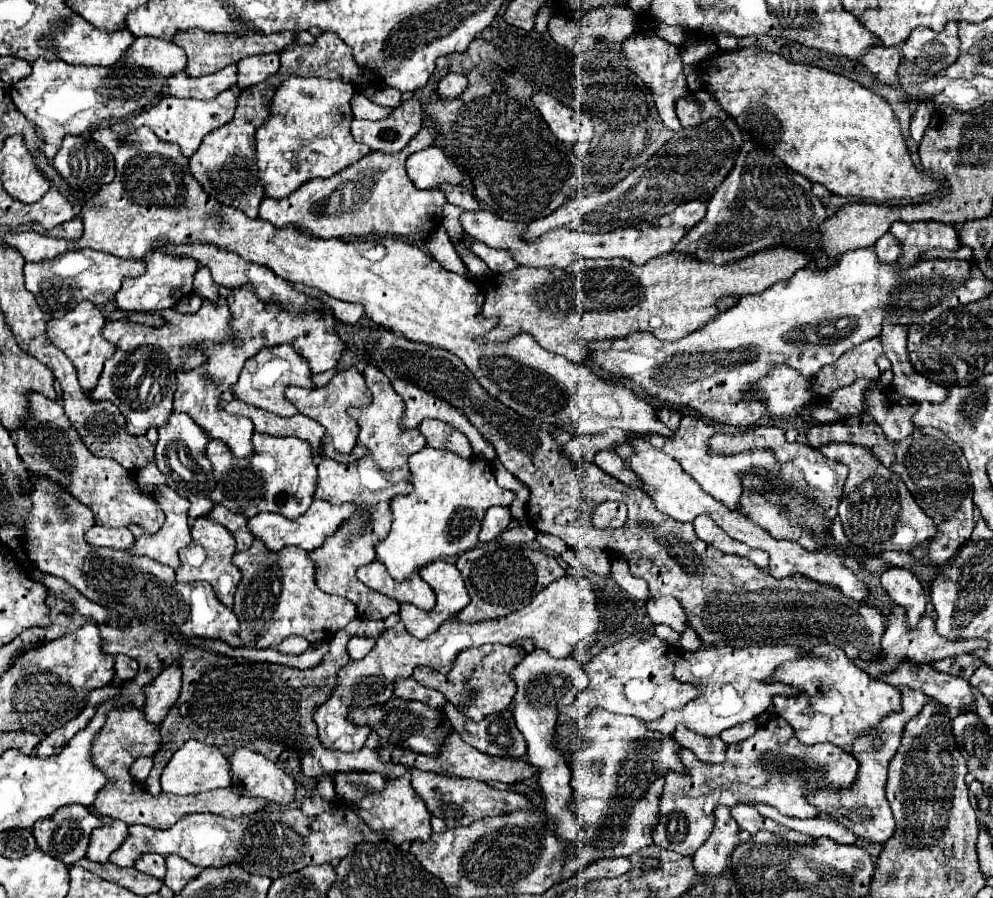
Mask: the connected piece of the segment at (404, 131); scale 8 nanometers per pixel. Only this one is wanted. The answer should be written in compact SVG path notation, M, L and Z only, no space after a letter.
M420 100L402 102L392 116L380 122L352 120L352 136L356 142L366 144L372 152L396 154L420 132L422 128L422 104Z

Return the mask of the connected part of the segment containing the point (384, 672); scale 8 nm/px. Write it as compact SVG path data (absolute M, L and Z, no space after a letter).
M566 574L552 584L548 584L540 594L536 594L534 602L522 610L516 610L504 618L482 620L482 622L452 622L446 620L438 632L432 636L418 640L412 636L402 622L394 628L388 628L376 640L376 646L358 662L350 660L346 668L338 672L338 682L330 700L326 700L314 714L318 718L318 738L324 748L342 750L342 752L356 752L364 746L370 728L354 726L346 718L348 706L372 706L384 704L392 696L392 686L396 678L412 676L416 666L432 666L438 672L446 674L452 666L456 656L472 646L482 644L514 644L518 640L534 640L534 648L550 652L554 658L566 658L574 652L574 648L590 638L598 630L598 610L596 610L596 590L588 578L578 578Z

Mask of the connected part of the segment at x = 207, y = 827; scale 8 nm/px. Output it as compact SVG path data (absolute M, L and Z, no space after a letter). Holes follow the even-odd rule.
M344 806L322 812L320 816L306 816L300 808L260 810L256 814L238 818L224 818L216 814L188 814L168 830L132 824L128 828L128 838L116 852L110 854L110 862L118 866L134 866L134 862L146 852L156 852L160 856L176 854L202 870L210 866L222 868L228 864L238 864L250 874L262 874L274 880L282 874L298 872L308 864L338 862L348 856L358 844L378 842L384 838L384 832L368 828L368 824L356 812ZM314 820L318 820L318 830L314 830Z

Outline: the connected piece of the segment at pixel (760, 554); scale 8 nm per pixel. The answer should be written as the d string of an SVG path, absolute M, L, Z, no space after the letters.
M698 516L694 520L694 532L700 540L704 540L706 544L722 550L724 554L736 554L736 556L744 556L744 558L750 558L756 566L760 568L766 568L768 566L768 554L764 550L756 550L756 548L750 548L748 544L744 542L738 542L734 538L730 538L728 534L722 532L722 528L718 528L708 516Z

